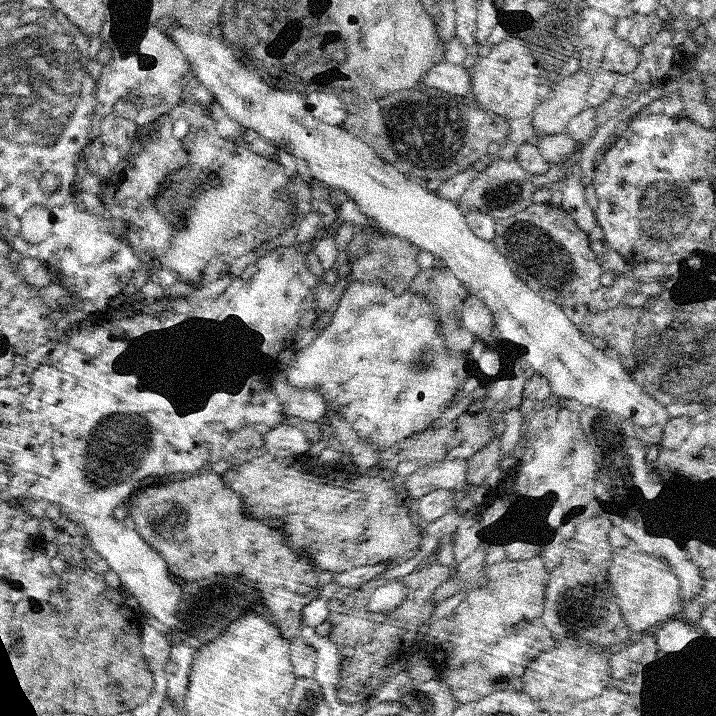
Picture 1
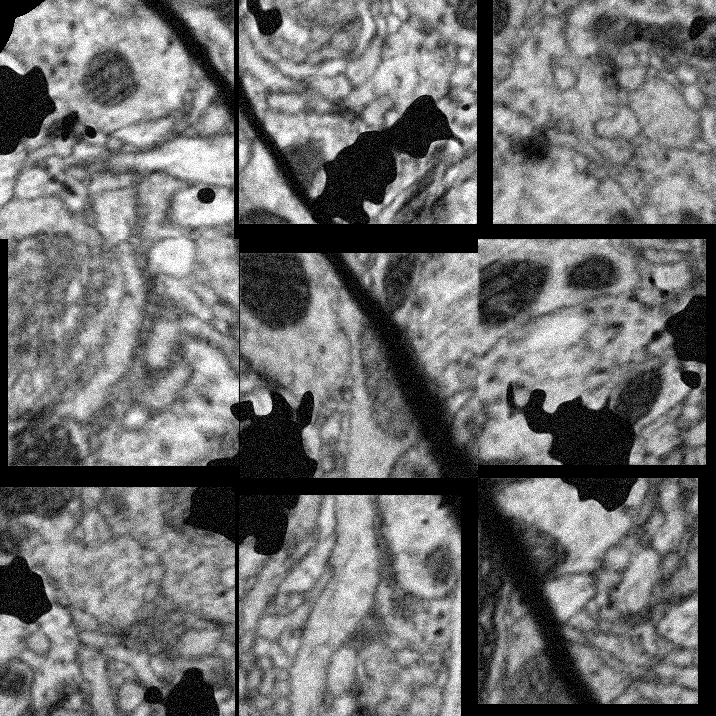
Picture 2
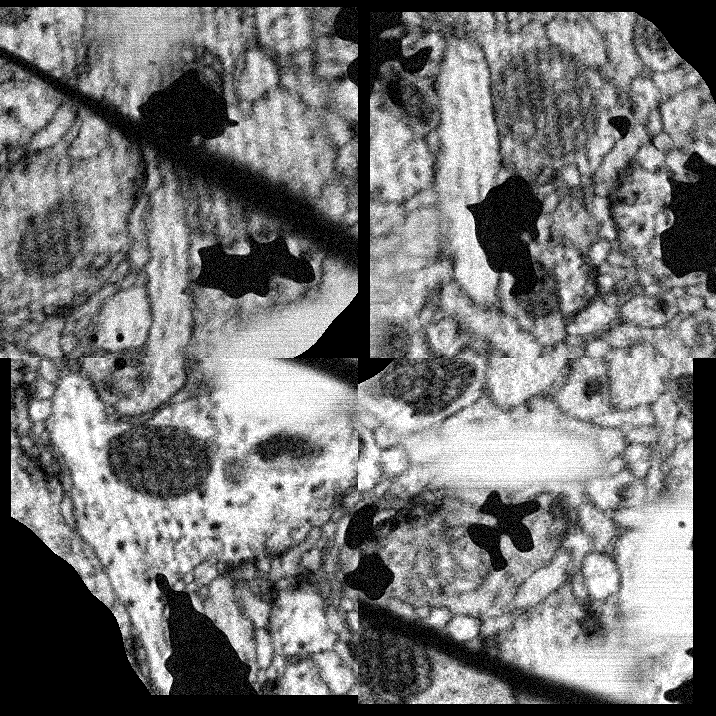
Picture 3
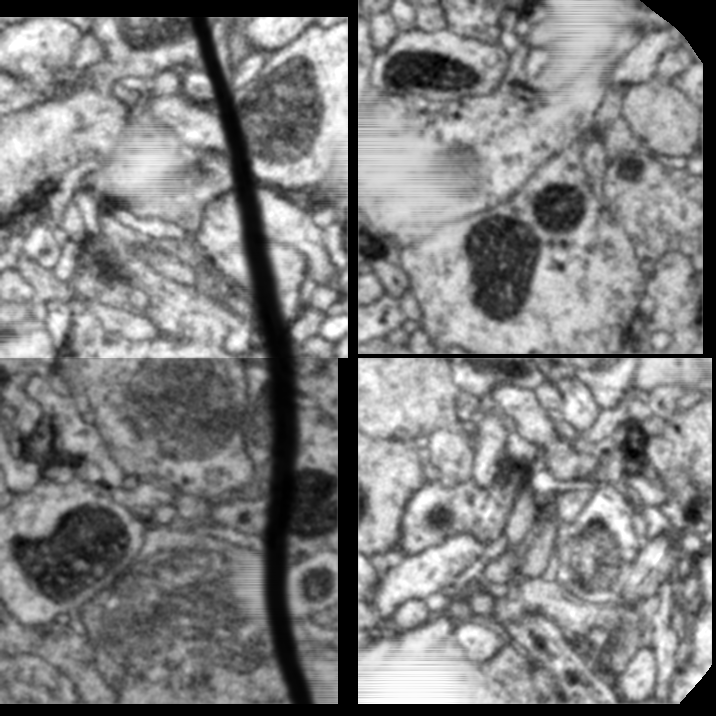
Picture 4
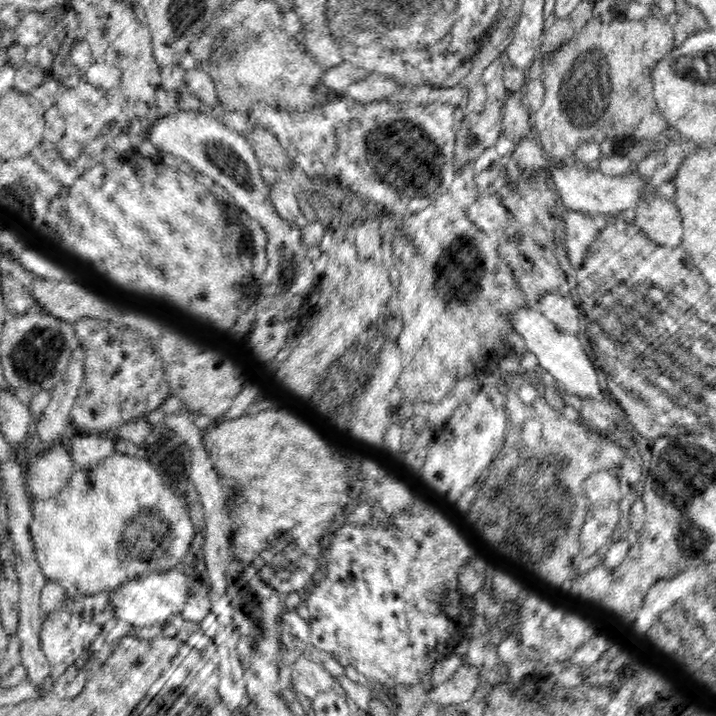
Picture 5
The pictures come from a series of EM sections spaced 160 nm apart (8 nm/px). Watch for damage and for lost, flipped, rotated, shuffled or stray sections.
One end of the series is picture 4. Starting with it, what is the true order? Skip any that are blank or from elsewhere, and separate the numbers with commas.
4, 2, 5, 1, 3

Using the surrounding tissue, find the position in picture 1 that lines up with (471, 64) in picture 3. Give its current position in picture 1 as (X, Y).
(669, 424)

